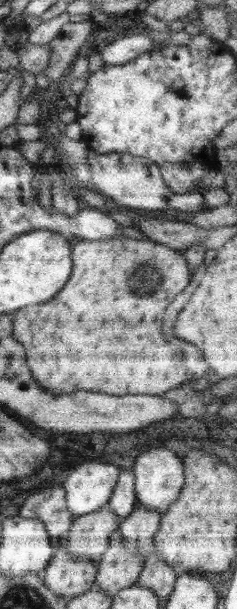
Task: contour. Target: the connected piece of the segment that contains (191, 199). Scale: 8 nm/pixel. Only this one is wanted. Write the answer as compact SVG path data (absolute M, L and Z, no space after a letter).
M88 150L86 164L91 172L88 187L102 195L110 196L119 205L150 211L176 209L178 212L189 214L207 207L208 203L204 200L203 193L178 194L166 187L158 166L150 161L150 158L134 157L127 153L97 154L97 152Z

